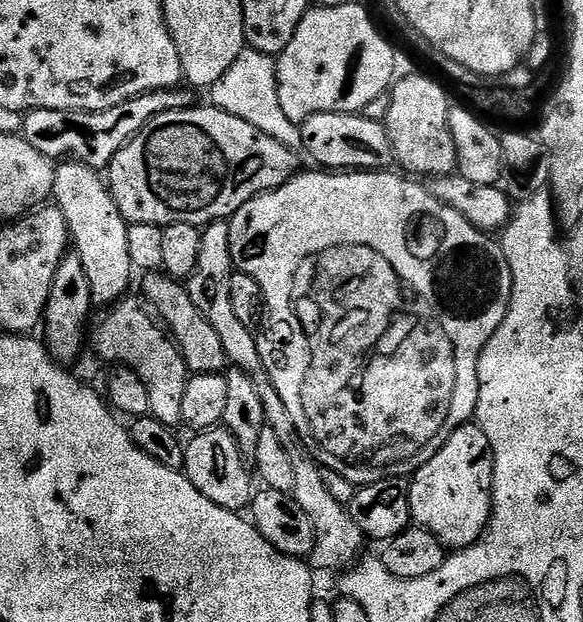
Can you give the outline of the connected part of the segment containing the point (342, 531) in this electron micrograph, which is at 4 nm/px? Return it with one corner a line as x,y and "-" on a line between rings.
212,222
202,227
202,231
201,257
197,260
197,268
186,283
187,295
191,297
193,304
197,304
205,320
213,324
213,332
217,332
217,340
221,340
221,348
225,348
228,363
232,367
244,370
253,380
253,384
257,384
257,392
261,392
261,402
265,404
266,429
277,432
277,440
281,440
281,444
285,444
285,452
289,452
289,462
293,464
293,488
290,493
297,500
297,504
301,504
301,508
309,512
309,520
313,520
315,529
315,543
309,556
310,565
316,571
342,571
364,553
362,550
365,539
361,528
357,528
357,524
352,520
350,509
337,501
333,492
329,492
329,488
325,488
323,470
309,452
309,448
305,448
293,424
293,416
289,416
289,408
285,408
285,400
277,396
277,388
273,388
271,378
263,367
256,331
245,328
245,324
237,320
233,299
229,296
229,283
233,281
237,271
229,246
227,222

